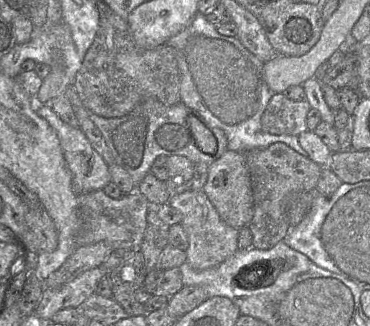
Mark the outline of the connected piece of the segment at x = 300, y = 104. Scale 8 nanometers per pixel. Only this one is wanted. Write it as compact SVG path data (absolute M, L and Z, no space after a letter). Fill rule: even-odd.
M275 93L261 117L262 128L274 135L299 136L308 130L306 118L310 108L307 99L293 101L284 93Z

